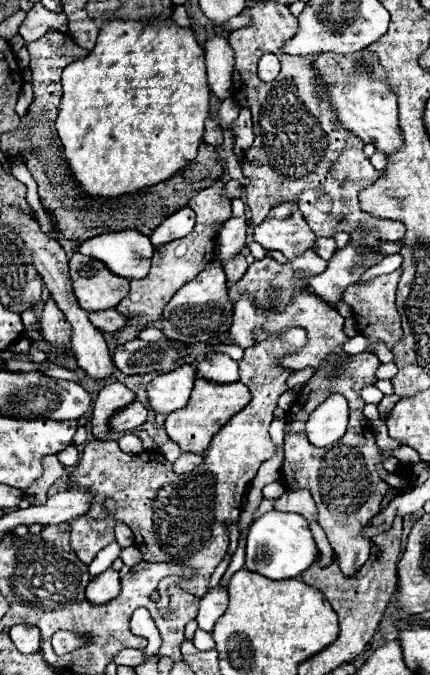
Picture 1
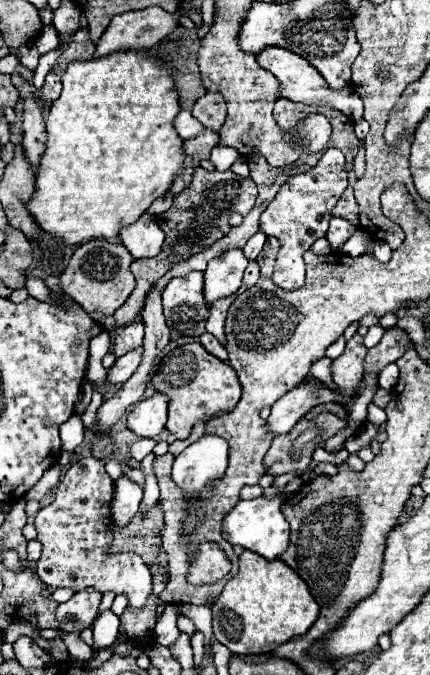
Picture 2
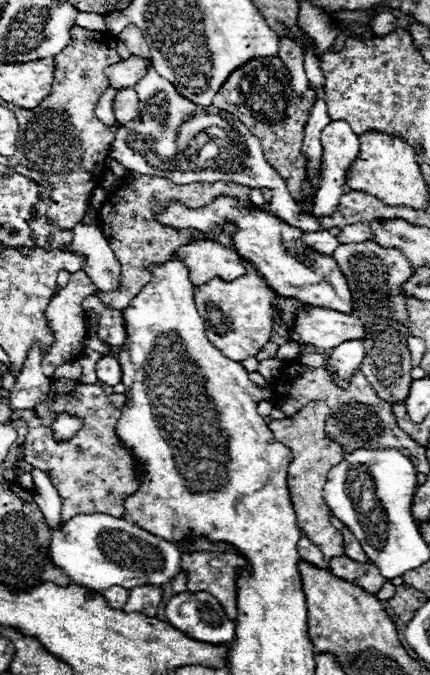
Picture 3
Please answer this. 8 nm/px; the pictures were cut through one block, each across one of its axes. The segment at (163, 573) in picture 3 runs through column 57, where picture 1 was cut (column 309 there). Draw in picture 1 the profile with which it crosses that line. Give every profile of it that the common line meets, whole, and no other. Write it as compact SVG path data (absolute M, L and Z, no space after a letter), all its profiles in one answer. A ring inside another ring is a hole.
M272 510L256 518L250 526L250 532L246 536L244 568L248 568L250 572L258 572L270 580L298 578L304 572L304 568L308 568L316 560L316 554L318 548L306 520L300 514Z

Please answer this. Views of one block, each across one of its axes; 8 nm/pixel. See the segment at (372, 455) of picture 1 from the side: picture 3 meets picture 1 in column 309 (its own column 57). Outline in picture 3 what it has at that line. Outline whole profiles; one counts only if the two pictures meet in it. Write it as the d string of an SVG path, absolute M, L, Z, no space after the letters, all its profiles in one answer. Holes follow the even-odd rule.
M52 380L48 398L38 404L32 410L16 410L12 412L12 420L24 420L28 424L28 436L24 442L24 460L32 464L38 470L44 470L50 476L50 482L62 496L62 520L68 520L76 514L84 512L104 512L116 518L124 516L124 500L132 496L140 488L142 478L142 466L136 462L130 448L122 444L122 440L116 436L116 422L126 406L124 394L110 394L106 396L104 390L98 384L80 384L72 380ZM58 414L70 414L78 416L82 420L82 428L66 442L56 442L52 438L52 422L58 418Z

